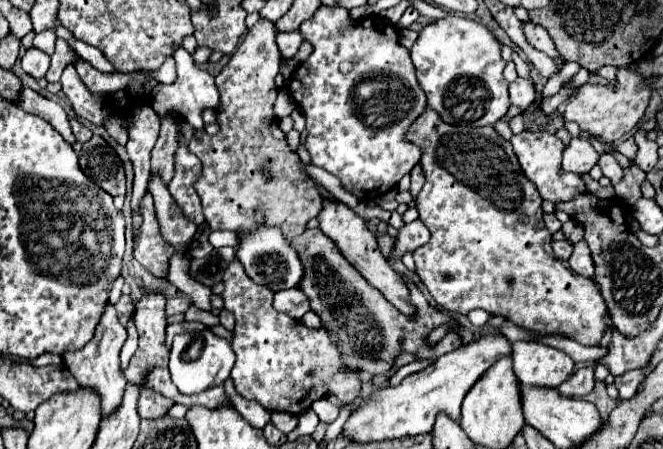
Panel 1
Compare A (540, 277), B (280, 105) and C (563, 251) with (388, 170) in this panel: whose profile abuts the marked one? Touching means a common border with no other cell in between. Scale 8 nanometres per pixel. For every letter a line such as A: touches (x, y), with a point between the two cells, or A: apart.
A: touches (412, 141)
B: touches (292, 98)
C: apart

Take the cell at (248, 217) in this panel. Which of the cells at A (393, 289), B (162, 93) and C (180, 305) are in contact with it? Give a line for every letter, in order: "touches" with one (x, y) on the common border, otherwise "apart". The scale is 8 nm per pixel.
A: touches (320, 208)
B: touches (218, 93)
C: apart

